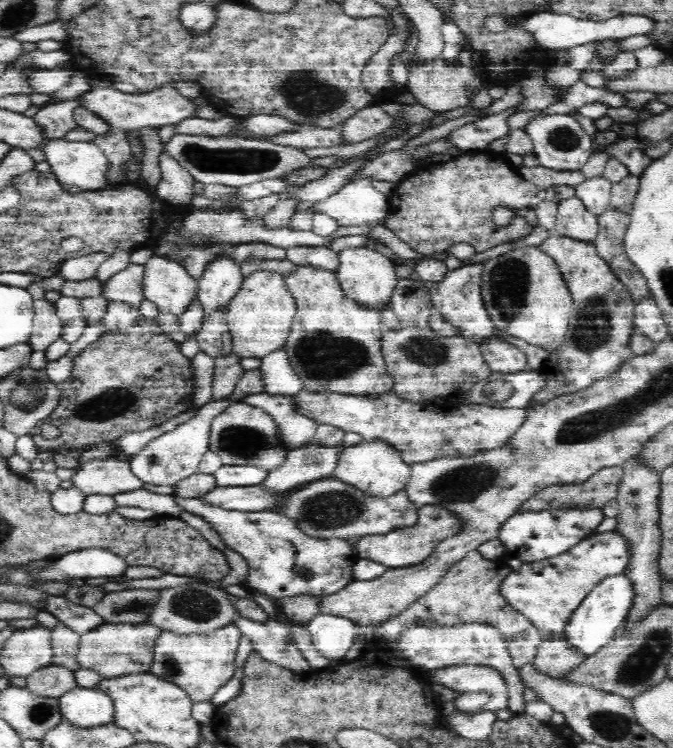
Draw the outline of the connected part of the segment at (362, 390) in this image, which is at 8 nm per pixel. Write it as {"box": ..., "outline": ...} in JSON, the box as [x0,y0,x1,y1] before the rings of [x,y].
{"box":[283,267,396,399],"outline":[[[300,267],[297,274],[284,278],[284,281],[297,304],[297,314],[283,351],[303,389],[310,392],[368,396],[372,399],[392,394],[396,379],[386,367],[386,357],[382,350],[382,336],[385,329],[381,315],[371,310],[364,310],[359,304],[352,302],[342,290],[337,275],[330,271]]]}

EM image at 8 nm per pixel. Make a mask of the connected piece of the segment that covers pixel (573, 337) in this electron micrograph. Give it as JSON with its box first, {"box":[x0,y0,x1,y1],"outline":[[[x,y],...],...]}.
{"box":[536,236,637,402],"outline":[[[550,236],[546,237],[538,247],[542,253],[556,263],[556,267],[558,267],[558,271],[561,273],[566,288],[572,297],[569,316],[570,326],[564,342],[556,350],[550,351],[548,360],[544,360],[541,367],[548,377],[548,384],[544,386],[544,390],[540,390],[536,394],[536,399],[540,402],[546,402],[546,400],[552,398],[588,388],[593,382],[620,370],[622,366],[628,364],[637,355],[634,353],[634,349],[630,347],[635,332],[633,324],[637,300],[632,298],[630,291],[618,280],[618,277],[606,265],[606,262],[598,257],[593,243],[578,242],[562,236]]]}

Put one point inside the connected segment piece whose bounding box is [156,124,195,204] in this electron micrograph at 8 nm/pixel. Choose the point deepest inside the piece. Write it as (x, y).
(176, 185)

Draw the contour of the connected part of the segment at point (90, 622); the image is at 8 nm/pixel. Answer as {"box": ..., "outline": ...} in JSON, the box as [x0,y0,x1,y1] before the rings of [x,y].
{"box":[47,597,104,634],"outline":[[[56,597],[50,600],[47,609],[60,622],[64,622],[70,629],[82,634],[104,624],[102,616],[99,616],[93,608],[80,606],[64,597]]]}

